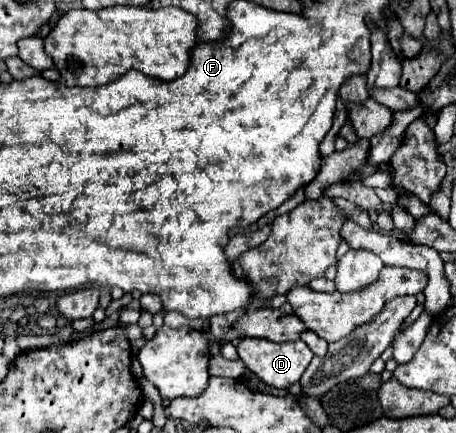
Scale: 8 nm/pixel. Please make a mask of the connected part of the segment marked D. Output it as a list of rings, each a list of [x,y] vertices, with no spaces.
[[[244,338],[238,344],[238,356],[240,360],[246,364],[246,368],[250,372],[254,372],[262,382],[266,382],[272,388],[290,388],[292,384],[296,384],[304,370],[308,368],[310,360],[312,360],[312,350],[302,342],[282,342],[282,344],[274,344],[270,340],[262,340],[262,338]]]

